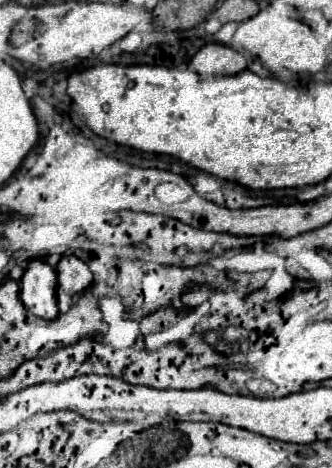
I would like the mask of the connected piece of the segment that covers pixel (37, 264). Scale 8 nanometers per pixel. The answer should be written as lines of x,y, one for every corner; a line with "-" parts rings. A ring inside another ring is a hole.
32,259
20,281
20,299
24,307
42,319
54,319
58,315
56,299
56,271
40,259

